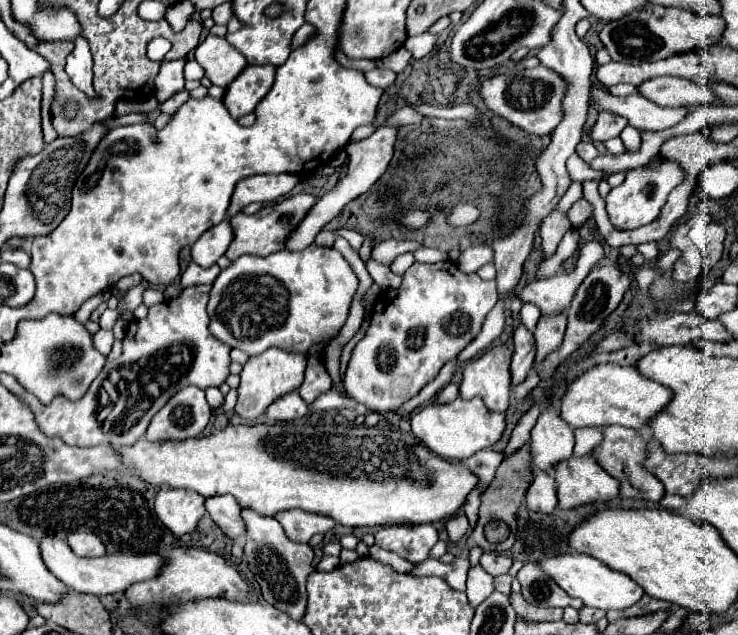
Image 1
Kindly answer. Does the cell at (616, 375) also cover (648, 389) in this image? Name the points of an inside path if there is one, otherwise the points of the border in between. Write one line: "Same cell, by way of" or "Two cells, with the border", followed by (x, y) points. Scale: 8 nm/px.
Same cell, by way of (632, 381)

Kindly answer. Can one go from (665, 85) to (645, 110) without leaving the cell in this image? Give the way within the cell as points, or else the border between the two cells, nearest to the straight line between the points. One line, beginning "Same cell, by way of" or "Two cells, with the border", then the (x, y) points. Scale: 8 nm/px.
Two cells, with the border (639, 93), (642, 96), (644, 96), (644, 98), (648, 98), (648, 100), (655, 102), (658, 106), (677, 109), (687, 108), (692, 110)

